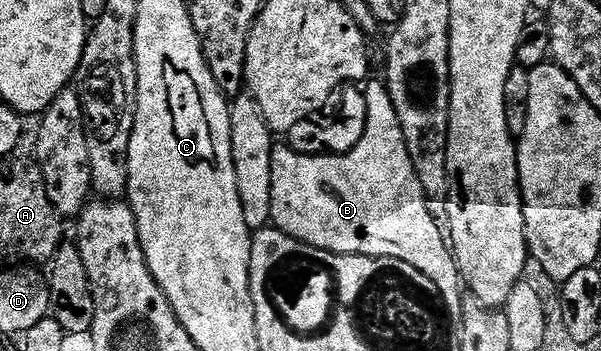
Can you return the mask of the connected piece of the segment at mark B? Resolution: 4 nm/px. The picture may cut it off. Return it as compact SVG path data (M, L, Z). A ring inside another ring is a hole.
M380 79L371 81L366 85L366 127L362 131L362 139L358 139L358 143L348 153L313 155L300 153L291 147L273 148L272 221L275 228L281 229L286 235L322 251L402 259L402 263L418 267L418 271L422 271L422 275L426 275L426 279L438 287L449 322L458 325L461 321L464 289L456 260L452 257L449 242L442 232L441 222L434 220L428 210L429 200L418 183L414 163L410 163L410 151L406 151L406 139L398 123L398 111L394 111L394 103L388 94L388 86Z

